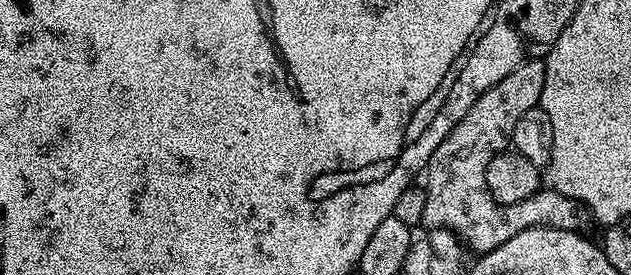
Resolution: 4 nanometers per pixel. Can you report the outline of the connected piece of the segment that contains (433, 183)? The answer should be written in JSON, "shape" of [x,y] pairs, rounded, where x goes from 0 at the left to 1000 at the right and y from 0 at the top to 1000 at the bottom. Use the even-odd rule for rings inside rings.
{"shape":[[[840,211],[823,233],[791,305],[772,320],[746,393],[740,422],[715,465],[712,491],[689,538],[680,571],[675,640],[670,651],[677,756],[670,756],[670,811],[689,836],[713,836],[751,927],[775,924],[791,887],[803,887],[810,858],[823,858],[835,829],[865,822],[887,836],[932,840],[937,782],[924,738],[892,713],[875,684],[859,684],[823,742],[791,742],[772,698],[772,596],[786,560],[808,527],[823,422],[853,382],[864,302],[864,233],[859,215]]]}

